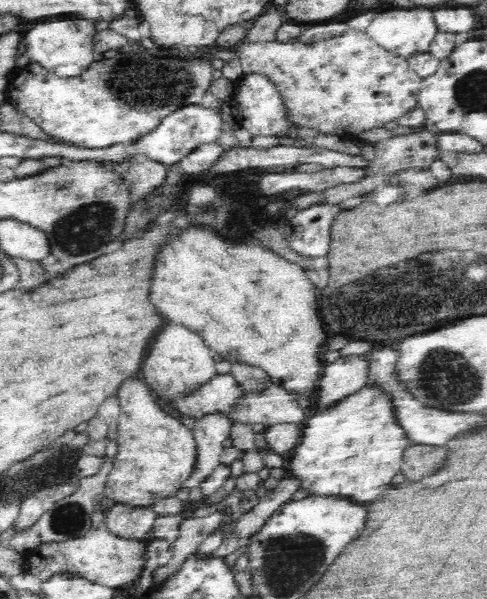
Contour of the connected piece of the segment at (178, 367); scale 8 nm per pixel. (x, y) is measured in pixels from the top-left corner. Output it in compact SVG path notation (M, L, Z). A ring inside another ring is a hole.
M166 322L152 344L148 346L148 354L142 360L142 376L157 396L172 395L188 390L190 387L209 381L216 372L216 360L213 350L206 345L198 331L186 328L178 322Z

